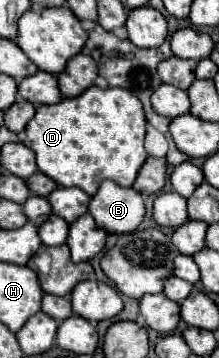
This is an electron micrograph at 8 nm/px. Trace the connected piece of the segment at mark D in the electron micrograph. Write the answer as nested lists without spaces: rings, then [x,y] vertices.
[[[90,86],[76,98],[62,98],[58,104],[38,106],[26,126],[24,144],[36,152],[38,170],[60,186],[76,186],[94,196],[102,180],[132,186],[144,160],[146,118],[142,102],[126,88]]]

